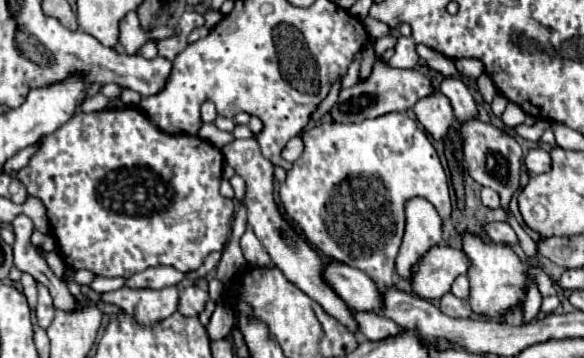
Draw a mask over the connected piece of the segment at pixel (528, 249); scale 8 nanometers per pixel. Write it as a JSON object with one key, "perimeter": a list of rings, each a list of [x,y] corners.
{"perimeter":[[[509,217],[509,225],[515,229],[515,233],[519,235],[519,239],[521,239],[521,247],[523,247],[523,251],[527,253],[527,257],[529,259],[535,259],[535,255],[537,255],[537,249],[535,249],[535,241],[533,239],[529,239],[529,235],[523,231],[523,227],[515,221],[515,219],[511,219]]]}

